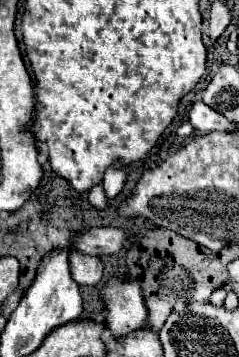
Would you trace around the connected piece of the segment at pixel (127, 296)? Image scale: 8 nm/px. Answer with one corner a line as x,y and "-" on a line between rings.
112,277
106,287
102,287
100,297
108,311
106,325
114,337
122,337
148,325
148,309
144,305
138,281
124,281

